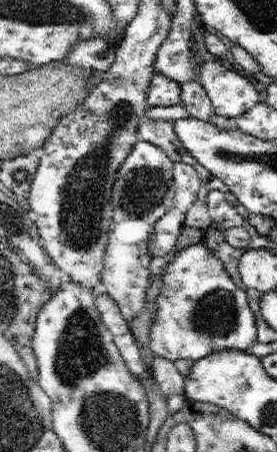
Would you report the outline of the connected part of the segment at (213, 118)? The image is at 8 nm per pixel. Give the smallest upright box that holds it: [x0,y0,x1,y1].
[179,81,235,129]

